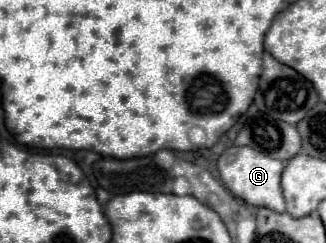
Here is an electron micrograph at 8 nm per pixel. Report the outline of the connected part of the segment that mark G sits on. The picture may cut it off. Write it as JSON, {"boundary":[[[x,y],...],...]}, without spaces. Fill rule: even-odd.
{"boundary":[[[229,146],[219,162],[217,162],[219,174],[223,184],[241,200],[245,200],[249,206],[263,206],[275,212],[285,212],[285,198],[281,192],[281,174],[285,168],[285,162],[275,160],[259,150],[247,148],[247,146]]]}

